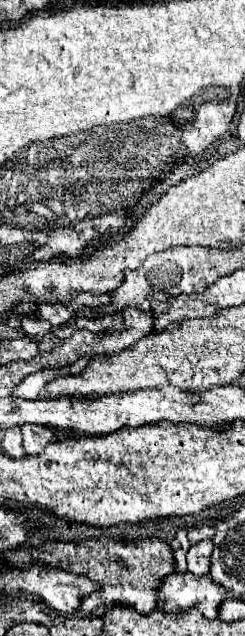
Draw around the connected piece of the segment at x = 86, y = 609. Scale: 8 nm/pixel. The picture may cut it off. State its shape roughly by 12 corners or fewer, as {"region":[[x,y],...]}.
{"region":[[97,592],[81,600],[81,616],[105,616],[107,604]]}

